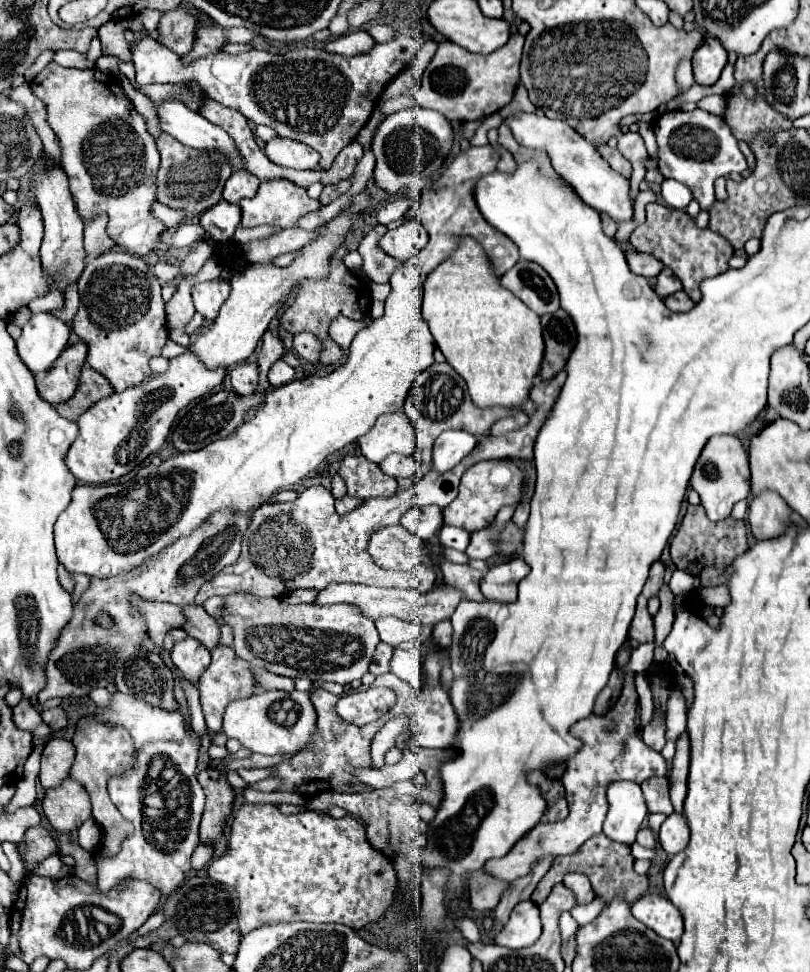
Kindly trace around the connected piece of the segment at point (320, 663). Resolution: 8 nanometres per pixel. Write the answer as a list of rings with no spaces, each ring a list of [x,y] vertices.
[[[238,592],[224,598],[220,624],[232,628],[234,650],[240,658],[250,662],[252,668],[268,670],[272,674],[288,678],[310,678],[312,682],[326,680],[342,686],[360,680],[368,672],[368,664],[380,642],[374,620],[362,616],[358,606],[350,604],[286,604],[282,602],[282,598],[254,598],[252,594]]]

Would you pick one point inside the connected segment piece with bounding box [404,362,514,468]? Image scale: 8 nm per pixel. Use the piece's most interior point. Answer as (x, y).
(437, 401)

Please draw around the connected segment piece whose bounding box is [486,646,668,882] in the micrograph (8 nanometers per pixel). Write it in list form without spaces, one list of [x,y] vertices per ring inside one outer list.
[[[624,646],[622,650],[618,650],[618,658],[616,658],[616,666],[624,670],[624,686],[614,706],[606,712],[606,716],[594,714],[590,720],[580,720],[572,726],[572,734],[578,736],[584,742],[584,746],[574,758],[570,758],[566,772],[562,776],[570,814],[558,822],[540,822],[538,826],[534,826],[534,830],[530,830],[530,834],[526,834],[514,846],[514,850],[510,850],[510,854],[506,854],[504,858],[494,858],[486,862],[486,870],[494,874],[496,878],[506,880],[506,882],[522,878],[530,872],[532,864],[536,864],[538,860],[546,856],[552,856],[552,858],[570,856],[590,836],[600,834],[602,822],[608,810],[606,788],[610,782],[616,782],[616,780],[644,782],[654,776],[666,776],[668,766],[662,754],[656,750],[650,750],[650,746],[646,746],[638,736],[638,724],[636,724],[638,694],[634,688],[634,672],[628,668],[628,660],[630,660],[630,648]]]

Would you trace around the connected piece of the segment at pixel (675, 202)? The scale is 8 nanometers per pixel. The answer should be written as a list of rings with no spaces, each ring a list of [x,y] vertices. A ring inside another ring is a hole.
[[[664,180],[662,182],[662,198],[672,208],[686,208],[692,200],[692,194],[686,184],[674,182],[674,180]]]

